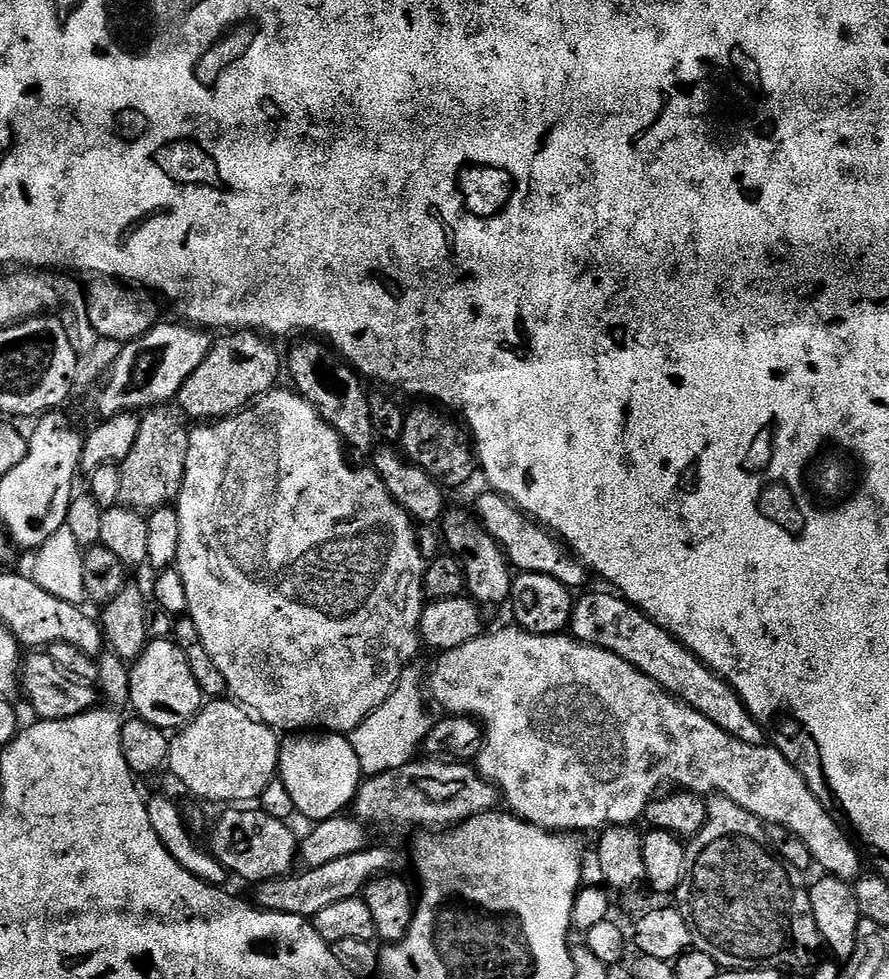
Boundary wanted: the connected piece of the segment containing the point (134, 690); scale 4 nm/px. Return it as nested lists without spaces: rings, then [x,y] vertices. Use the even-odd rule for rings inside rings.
[[[153,639],[131,665],[128,674],[128,695],[137,717],[155,728],[179,730],[196,717],[205,703],[204,691],[194,682],[190,662],[180,645],[171,639]]]

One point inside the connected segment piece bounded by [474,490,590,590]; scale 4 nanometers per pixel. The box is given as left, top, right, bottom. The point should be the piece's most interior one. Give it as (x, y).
(529, 548)

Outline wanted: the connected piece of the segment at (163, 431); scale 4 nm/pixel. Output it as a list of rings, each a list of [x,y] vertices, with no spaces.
[[[157,406],[147,409],[140,416],[138,438],[134,438],[134,446],[130,446],[130,454],[126,454],[126,458],[121,460],[118,465],[121,474],[119,503],[126,508],[135,508],[141,514],[147,514],[156,508],[171,505],[179,497],[180,487],[184,481],[189,429],[184,428],[185,421],[175,411],[172,413],[170,409],[171,407],[168,406]]]

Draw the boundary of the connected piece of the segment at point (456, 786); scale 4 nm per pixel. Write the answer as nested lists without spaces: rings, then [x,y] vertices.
[[[417,758],[398,770],[367,777],[356,791],[354,816],[361,824],[376,828],[412,828],[417,824],[424,828],[420,830],[444,830],[482,812],[499,809],[501,804],[499,790],[471,763]]]

